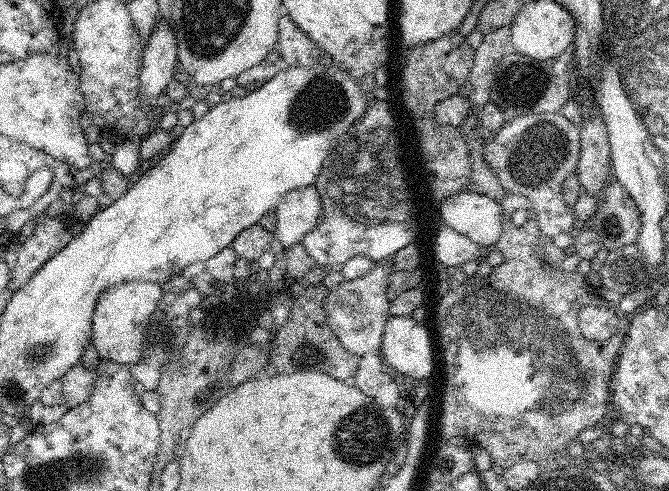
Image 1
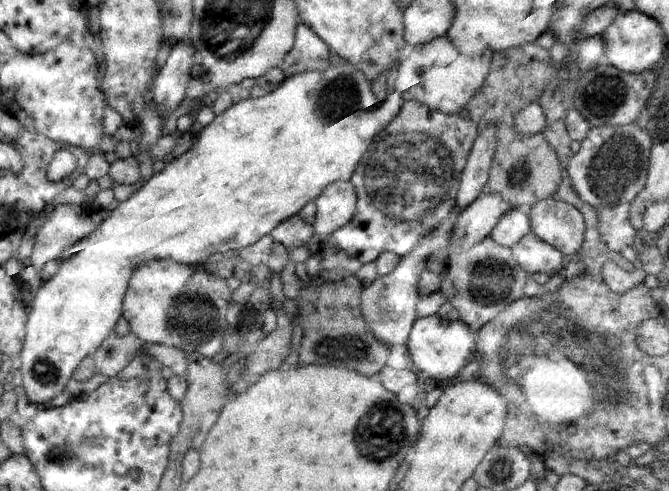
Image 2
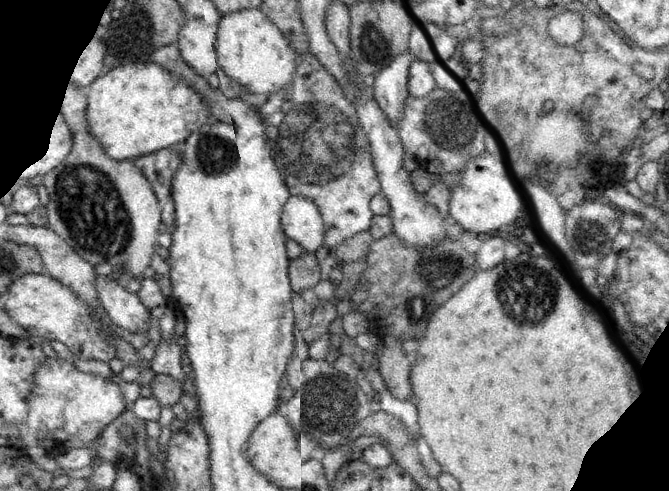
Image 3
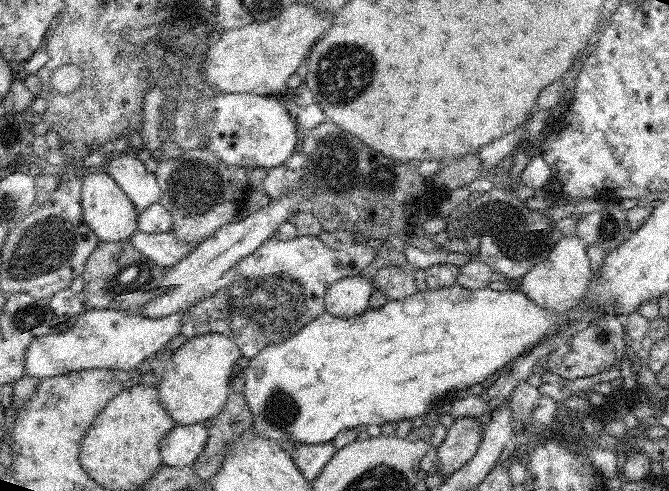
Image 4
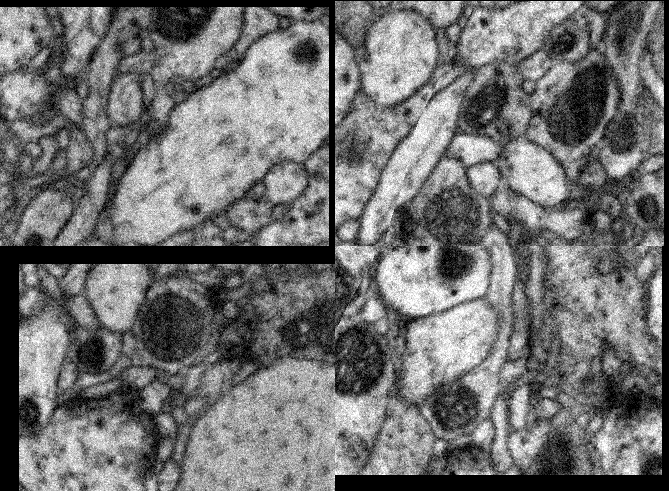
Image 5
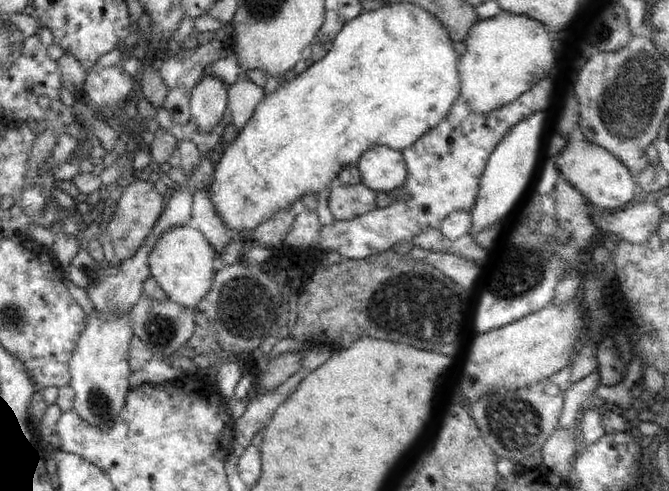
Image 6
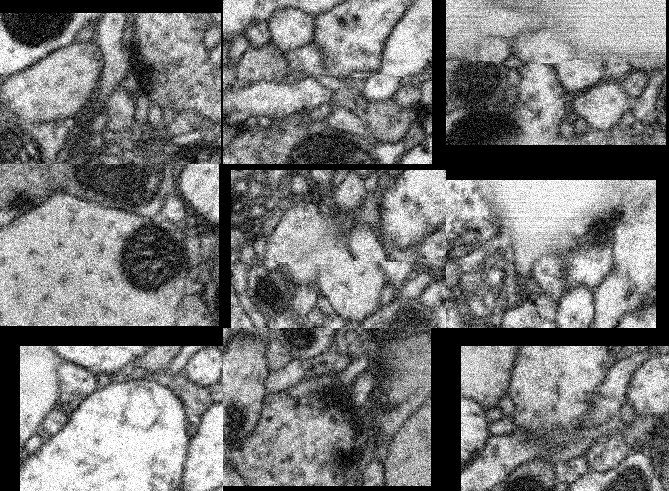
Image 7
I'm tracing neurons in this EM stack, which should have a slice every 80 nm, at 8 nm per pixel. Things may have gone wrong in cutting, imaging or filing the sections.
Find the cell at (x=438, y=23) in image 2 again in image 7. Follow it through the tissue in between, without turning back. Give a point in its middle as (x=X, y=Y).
(x=205, y=368)

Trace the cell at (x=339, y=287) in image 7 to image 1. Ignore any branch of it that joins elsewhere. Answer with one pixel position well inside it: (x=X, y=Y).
(x=126, y=310)

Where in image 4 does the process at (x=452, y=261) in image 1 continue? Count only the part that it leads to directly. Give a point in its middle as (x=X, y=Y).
(x=140, y=186)

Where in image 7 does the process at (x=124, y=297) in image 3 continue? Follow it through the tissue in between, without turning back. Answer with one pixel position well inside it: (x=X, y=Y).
(x=577, y=307)

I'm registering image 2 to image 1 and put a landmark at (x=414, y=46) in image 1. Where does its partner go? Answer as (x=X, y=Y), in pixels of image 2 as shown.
(x=503, y=50)

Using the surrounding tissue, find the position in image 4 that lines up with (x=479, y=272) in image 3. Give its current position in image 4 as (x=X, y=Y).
(x=332, y=120)

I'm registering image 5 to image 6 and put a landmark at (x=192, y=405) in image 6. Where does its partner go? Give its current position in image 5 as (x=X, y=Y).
(x=113, y=423)

